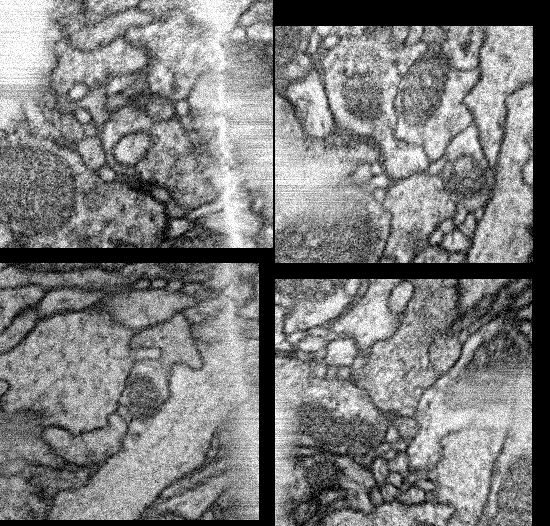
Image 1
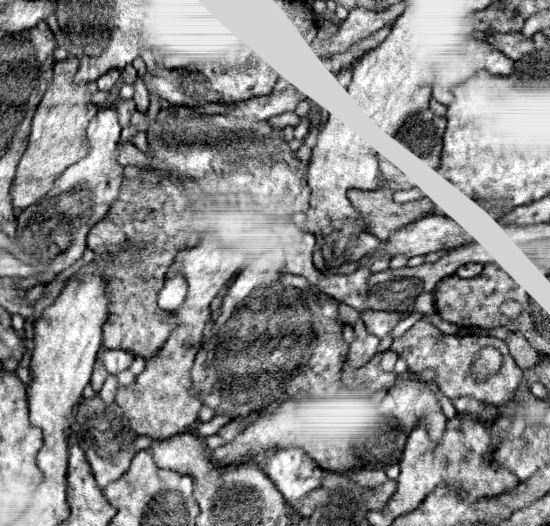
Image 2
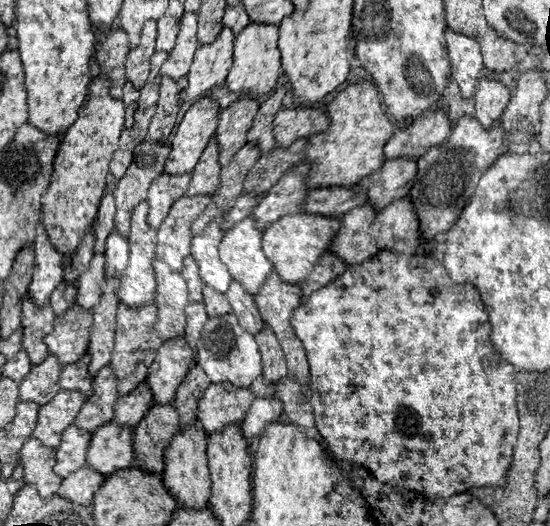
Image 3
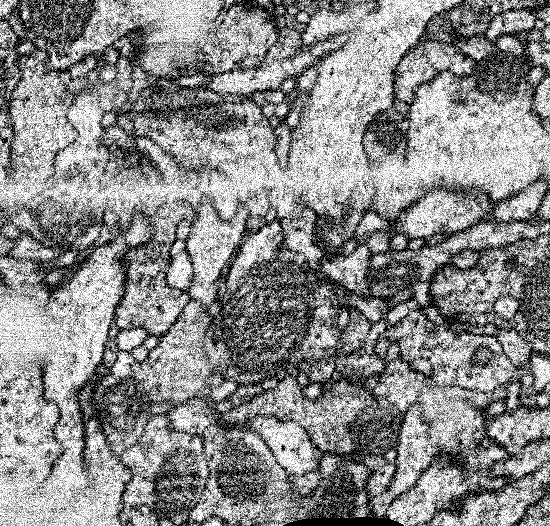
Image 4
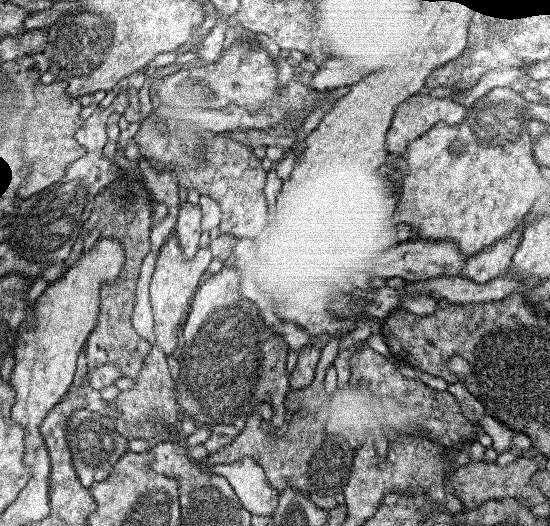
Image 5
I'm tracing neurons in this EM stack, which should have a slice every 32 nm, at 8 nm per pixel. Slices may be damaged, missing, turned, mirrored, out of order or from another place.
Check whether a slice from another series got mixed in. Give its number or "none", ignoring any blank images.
3

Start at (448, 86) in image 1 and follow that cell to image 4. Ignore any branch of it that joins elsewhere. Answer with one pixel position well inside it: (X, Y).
(169, 472)

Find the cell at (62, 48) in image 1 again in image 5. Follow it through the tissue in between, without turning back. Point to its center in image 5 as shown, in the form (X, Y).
(482, 481)

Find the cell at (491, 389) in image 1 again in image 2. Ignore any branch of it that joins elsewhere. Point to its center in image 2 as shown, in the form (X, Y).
(49, 233)

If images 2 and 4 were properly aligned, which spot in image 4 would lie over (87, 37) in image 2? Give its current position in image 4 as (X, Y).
(53, 29)

